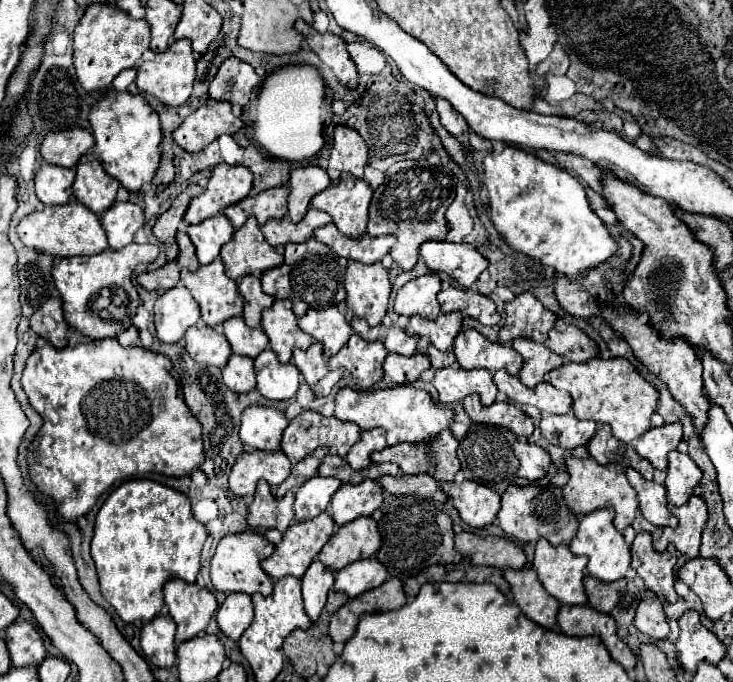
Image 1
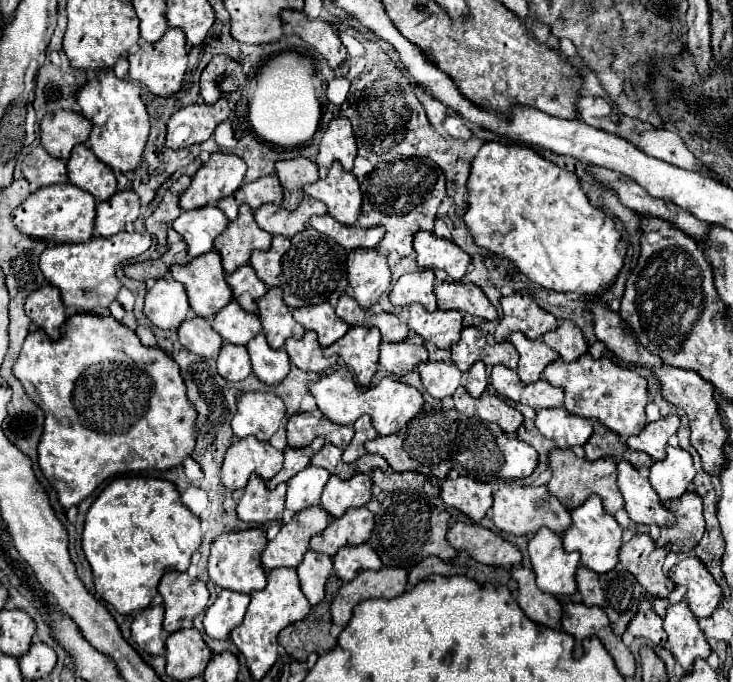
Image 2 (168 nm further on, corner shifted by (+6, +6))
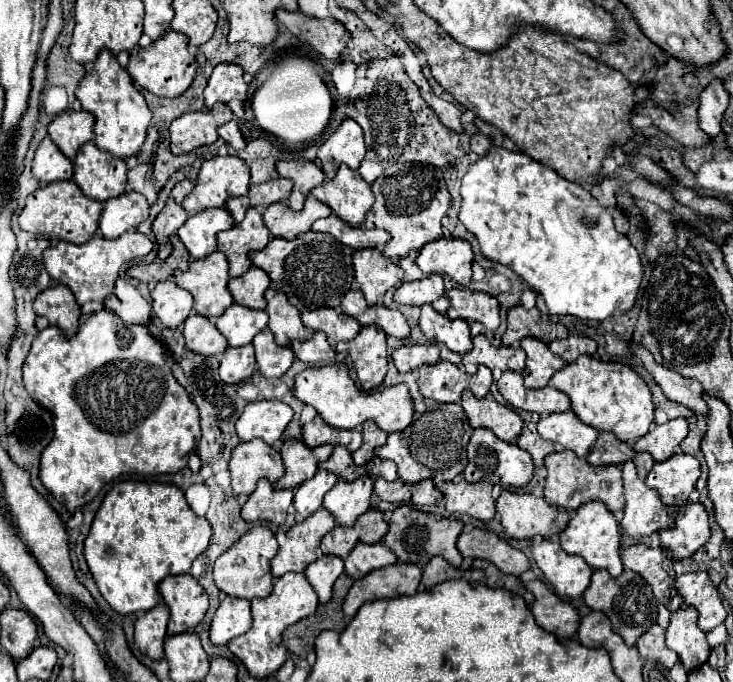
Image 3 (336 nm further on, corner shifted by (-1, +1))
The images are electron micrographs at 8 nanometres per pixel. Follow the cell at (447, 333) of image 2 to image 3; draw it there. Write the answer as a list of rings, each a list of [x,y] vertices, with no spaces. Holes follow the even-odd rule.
[[[431,305],[421,307],[419,327],[431,343],[443,343],[451,351],[463,355],[471,349],[469,325],[463,319],[449,319],[431,309]]]

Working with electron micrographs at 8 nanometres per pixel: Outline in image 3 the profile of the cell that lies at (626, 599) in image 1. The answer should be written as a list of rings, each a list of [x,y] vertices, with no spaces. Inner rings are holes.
[[[605,569],[593,571],[591,585],[587,587],[583,599],[591,609],[603,611],[609,617],[613,631],[619,633],[627,645],[635,645],[641,633],[645,633],[645,629],[649,629],[649,625],[657,619],[657,601],[649,589],[649,583],[629,569],[625,569],[619,577],[609,577]]]

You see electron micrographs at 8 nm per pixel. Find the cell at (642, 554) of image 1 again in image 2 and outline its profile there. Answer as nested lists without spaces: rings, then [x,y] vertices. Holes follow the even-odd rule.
[[[636,534],[630,542],[622,544],[620,562],[636,576],[646,594],[654,598],[668,598],[668,594],[674,590],[674,582],[662,572],[662,564],[668,552],[670,546],[656,548],[648,534]]]

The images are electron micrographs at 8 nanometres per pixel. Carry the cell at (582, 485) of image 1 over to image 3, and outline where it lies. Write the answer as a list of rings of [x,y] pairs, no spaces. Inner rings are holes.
[[[557,451],[545,457],[547,479],[545,479],[545,501],[551,505],[575,511],[587,501],[603,501],[613,513],[625,509],[623,497],[623,483],[621,483],[621,469],[617,465],[589,465],[587,461],[579,459],[573,451]]]

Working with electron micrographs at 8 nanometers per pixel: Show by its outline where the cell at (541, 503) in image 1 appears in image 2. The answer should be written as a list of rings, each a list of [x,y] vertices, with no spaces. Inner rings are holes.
[[[500,482],[498,492],[494,494],[494,504],[492,504],[492,520],[494,526],[502,532],[524,536],[528,532],[536,532],[538,528],[546,526],[554,534],[562,536],[566,528],[570,526],[570,512],[548,492],[546,486],[514,486],[510,482]]]

